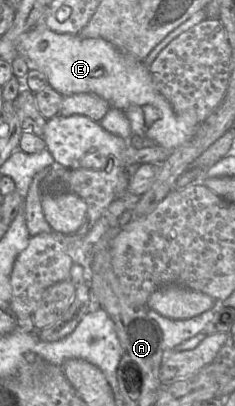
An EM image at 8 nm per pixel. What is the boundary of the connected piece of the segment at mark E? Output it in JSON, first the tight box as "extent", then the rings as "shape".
{"extent":[17,26,197,151],"shape":[[[34,26],[17,39],[17,56],[28,62],[29,69],[43,72],[48,84],[63,97],[78,93],[102,97],[111,107],[126,114],[133,135],[151,139],[169,151],[183,145],[195,134],[197,127],[178,121],[171,104],[155,88],[144,62],[121,52],[102,38],[61,34]]]}

